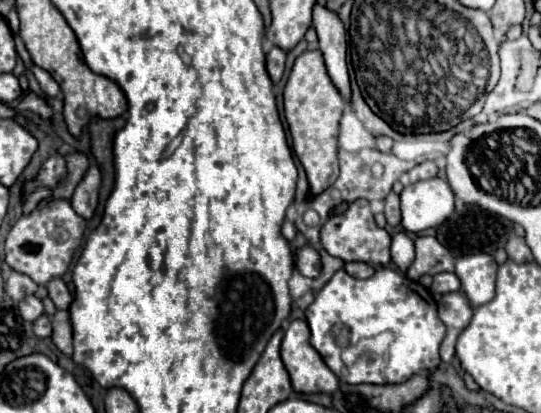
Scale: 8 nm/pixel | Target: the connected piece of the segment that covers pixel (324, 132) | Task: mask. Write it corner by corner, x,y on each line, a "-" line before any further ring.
305,50
293,64
285,86
285,118
293,138
293,150
303,164
313,194
329,188
339,176
337,162
337,128
345,110
345,98
331,82
321,50

